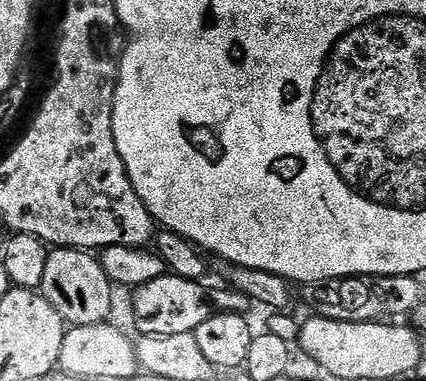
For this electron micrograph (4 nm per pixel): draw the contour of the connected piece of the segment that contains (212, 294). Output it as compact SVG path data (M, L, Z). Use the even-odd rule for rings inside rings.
M165 272L158 280L150 280L150 284L137 288L131 298L132 310L136 313L136 326L140 329L139 333L150 337L177 336L182 333L195 334L198 324L206 324L206 320L210 316L218 316L219 314L247 315L248 309L253 309L254 304L242 292L231 288L219 290L216 286L204 287L204 285L203 281L186 280L177 274Z

